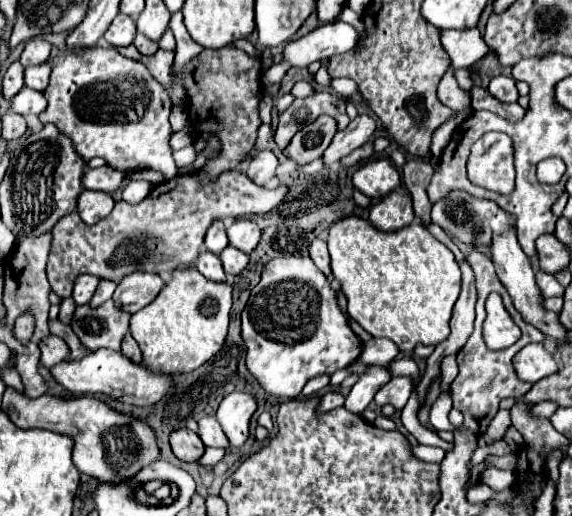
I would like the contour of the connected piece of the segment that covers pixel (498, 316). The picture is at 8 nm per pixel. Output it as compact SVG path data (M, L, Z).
M491 293L487 297L485 307L487 307L487 319L483 323L485 343L491 349L503 349L503 347L515 343L521 337L521 331L509 317L509 313L505 311L505 307L499 299L499 293Z

